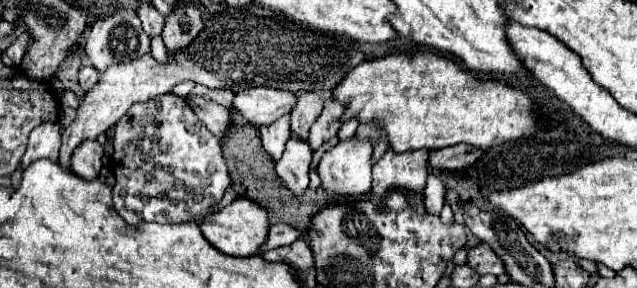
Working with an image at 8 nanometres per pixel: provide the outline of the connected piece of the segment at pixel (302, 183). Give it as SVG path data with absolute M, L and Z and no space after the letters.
M290 138L282 158L276 162L276 174L282 178L284 186L294 194L300 196L308 188L308 170L312 162L312 150L306 140Z

